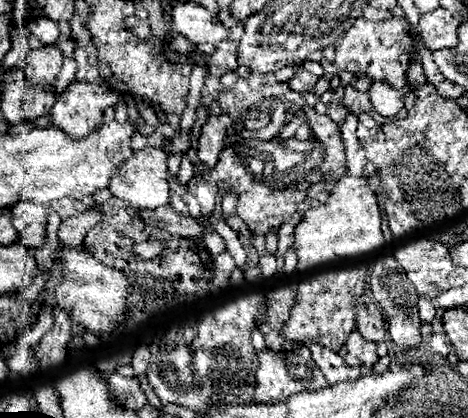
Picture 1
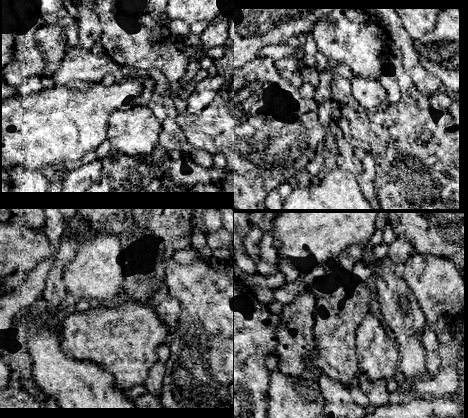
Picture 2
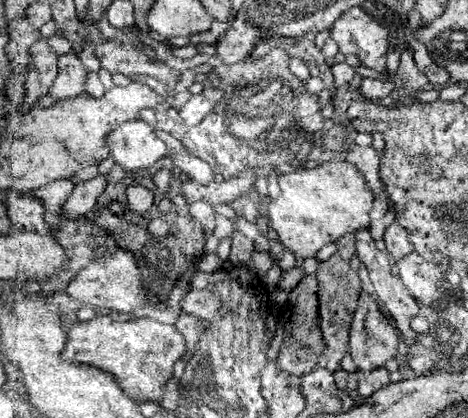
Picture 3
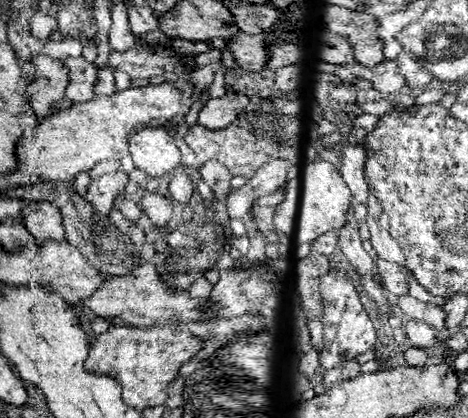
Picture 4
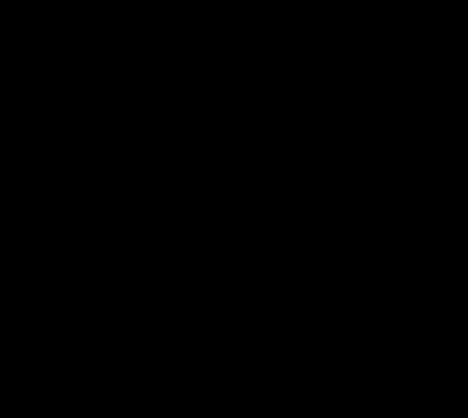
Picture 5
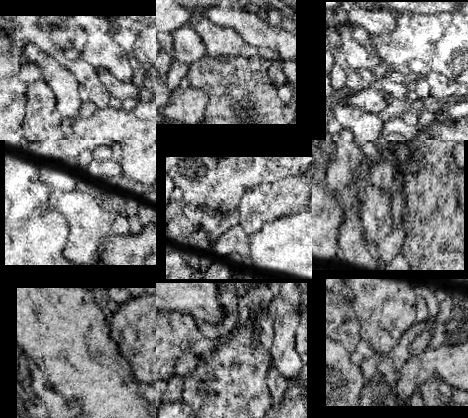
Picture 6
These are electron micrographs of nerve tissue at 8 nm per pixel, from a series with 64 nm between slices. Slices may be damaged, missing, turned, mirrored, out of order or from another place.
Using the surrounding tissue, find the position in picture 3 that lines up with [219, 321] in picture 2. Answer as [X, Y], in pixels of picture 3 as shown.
[224, 336]

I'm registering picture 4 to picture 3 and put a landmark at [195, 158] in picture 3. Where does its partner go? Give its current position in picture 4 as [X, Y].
[213, 164]

